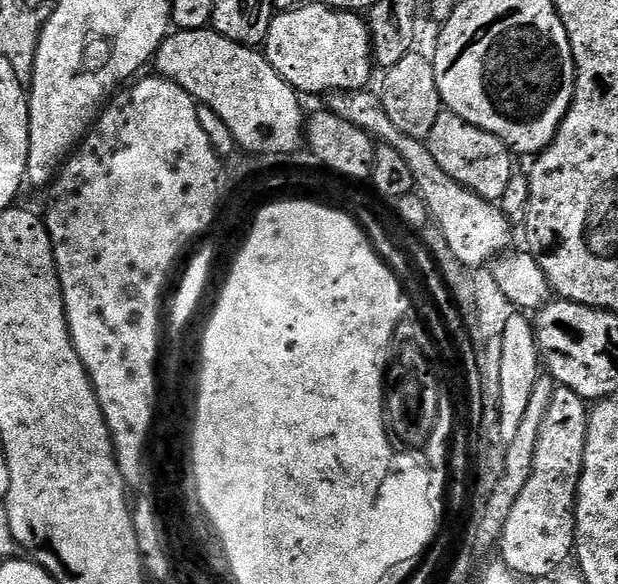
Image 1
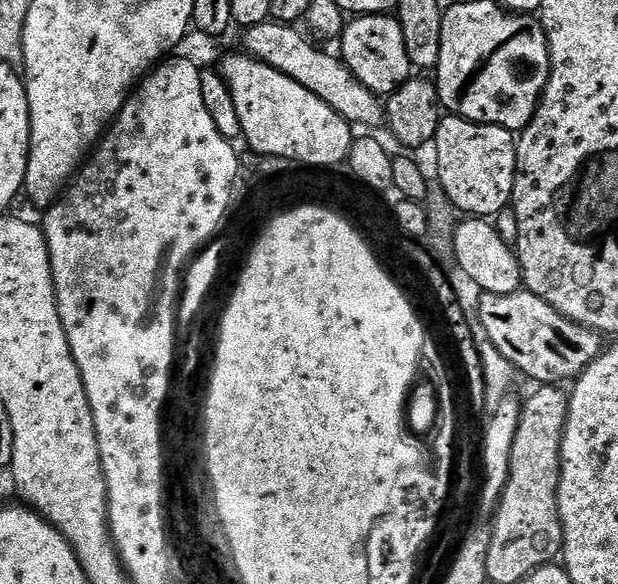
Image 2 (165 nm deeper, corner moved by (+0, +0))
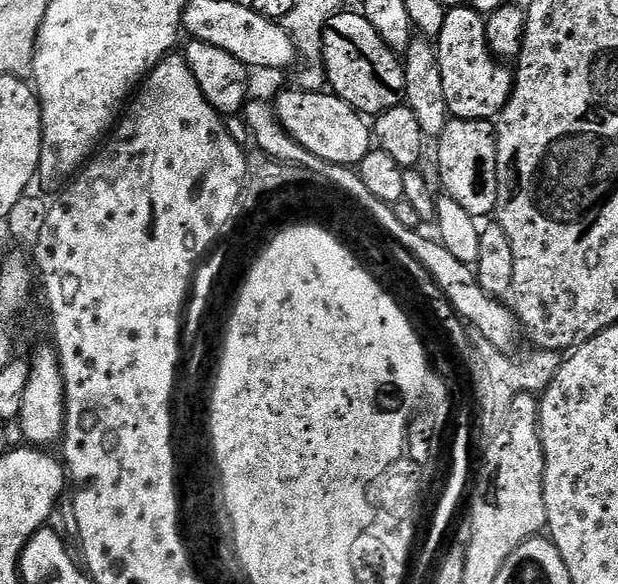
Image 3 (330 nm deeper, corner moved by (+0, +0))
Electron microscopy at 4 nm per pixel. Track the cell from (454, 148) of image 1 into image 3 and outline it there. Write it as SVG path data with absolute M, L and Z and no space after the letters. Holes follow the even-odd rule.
M449 119L438 137L439 187L466 214L483 218L491 217L496 210L498 198L498 150L496 149L496 125L492 120Z

